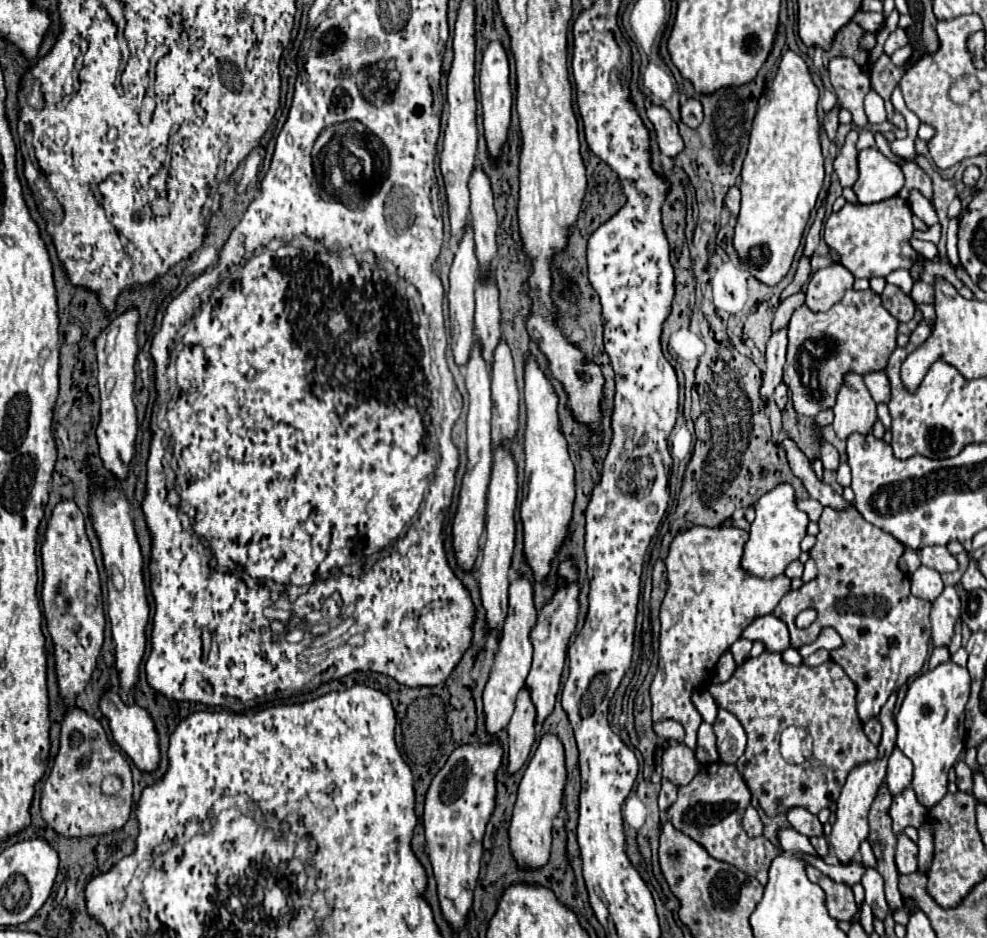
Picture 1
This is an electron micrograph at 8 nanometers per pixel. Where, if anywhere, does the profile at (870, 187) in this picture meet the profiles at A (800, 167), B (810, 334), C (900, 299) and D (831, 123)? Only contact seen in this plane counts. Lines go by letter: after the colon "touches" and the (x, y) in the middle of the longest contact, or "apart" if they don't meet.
A: apart
B: apart
C: apart
D: apart

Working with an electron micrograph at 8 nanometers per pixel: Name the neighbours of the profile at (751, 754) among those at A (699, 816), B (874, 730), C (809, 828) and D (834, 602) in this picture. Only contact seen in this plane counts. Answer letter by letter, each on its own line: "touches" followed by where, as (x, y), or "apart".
A: touches (744, 781)
B: touches (867, 736)
C: touches (803, 808)
D: touches (855, 687)

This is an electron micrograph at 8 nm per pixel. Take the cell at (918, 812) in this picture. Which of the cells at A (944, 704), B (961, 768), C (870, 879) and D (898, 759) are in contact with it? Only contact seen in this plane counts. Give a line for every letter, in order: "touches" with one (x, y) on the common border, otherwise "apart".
A: touches (917, 798)
B: apart
C: apart
D: touches (901, 791)

